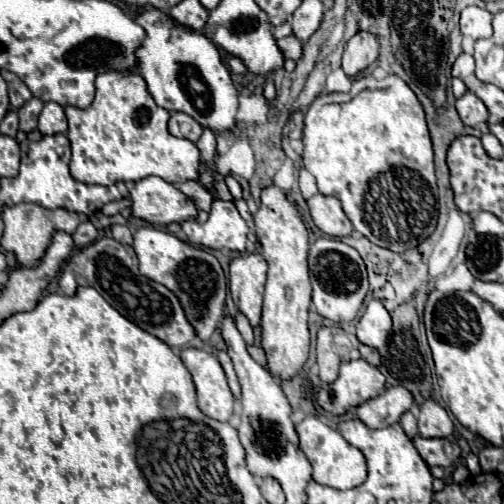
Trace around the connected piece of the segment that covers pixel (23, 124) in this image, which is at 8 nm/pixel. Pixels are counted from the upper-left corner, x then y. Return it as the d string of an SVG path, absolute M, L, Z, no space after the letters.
M32 96L32 98L18 110L20 128L22 128L24 132L30 132L32 128L36 128L36 124L38 124L38 114L40 114L42 106L44 106L42 100L36 98L36 96Z

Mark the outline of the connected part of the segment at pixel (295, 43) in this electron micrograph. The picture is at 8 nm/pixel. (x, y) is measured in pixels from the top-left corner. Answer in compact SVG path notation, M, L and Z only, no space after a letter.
M296 36L280 38L278 46L280 46L280 50L284 52L286 58L292 58L292 60L300 60L302 58L302 46L304 46L304 42L300 38L296 38Z

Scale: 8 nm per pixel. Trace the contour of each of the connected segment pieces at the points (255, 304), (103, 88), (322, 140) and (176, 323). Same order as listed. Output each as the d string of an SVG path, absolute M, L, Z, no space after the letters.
M258 252L230 262L228 284L230 284L232 300L240 308L240 312L246 314L252 326L260 324L266 270L268 270L268 262Z
M112 70L96 76L96 96L88 108L66 106L68 140L72 144L70 172L76 180L86 184L111 185L117 182L138 182L146 176L160 176L162 180L176 184L180 180L196 180L200 150L186 138L176 138L168 132L170 112L160 108L148 92L142 76L134 70Z
M376 63L355 78L350 96L354 98L344 104L314 102L308 106L304 118L304 168L316 178L322 194L336 196L342 202L348 220L372 244L392 252L406 252L424 242L434 232L438 220L438 186L424 108L402 78L389 75L386 68Z
M102 236L96 242L74 252L60 270L58 284L66 296L72 296L76 292L76 286L96 288L112 308L116 308L122 316L126 316L142 330L160 338L170 348L184 348L196 338L196 330L192 328L192 324L188 324L184 308L180 308L176 294L162 284L156 284L142 276L138 272L138 258L134 248L130 244L120 244L110 236Z

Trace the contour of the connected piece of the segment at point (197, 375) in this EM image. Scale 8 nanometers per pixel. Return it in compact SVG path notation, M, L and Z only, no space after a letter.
M184 348L180 358L194 378L200 410L214 420L226 422L234 412L234 398L216 356L198 348Z

